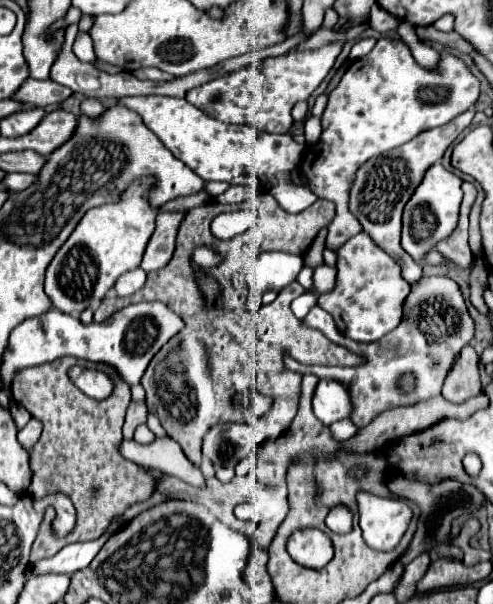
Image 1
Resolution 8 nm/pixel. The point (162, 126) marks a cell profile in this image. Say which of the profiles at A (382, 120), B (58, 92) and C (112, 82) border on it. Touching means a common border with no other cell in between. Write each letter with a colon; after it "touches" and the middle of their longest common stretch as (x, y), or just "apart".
A: touches (302, 156)
B: apart
C: touches (152, 94)

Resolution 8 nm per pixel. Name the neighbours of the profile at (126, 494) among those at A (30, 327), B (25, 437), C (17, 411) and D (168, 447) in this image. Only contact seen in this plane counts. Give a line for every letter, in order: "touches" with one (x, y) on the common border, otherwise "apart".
A: touches (79, 359)
B: touches (41, 430)
C: touches (24, 407)
D: touches (123, 456)

